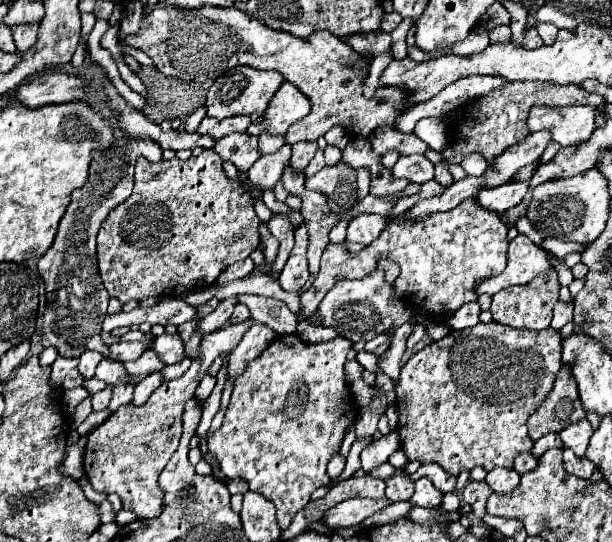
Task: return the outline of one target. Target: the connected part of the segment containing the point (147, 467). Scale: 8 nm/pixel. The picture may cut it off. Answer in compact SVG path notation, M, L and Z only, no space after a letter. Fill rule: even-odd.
M249 317L239 325L229 325L225 329L213 331L211 335L203 335L199 345L201 355L193 359L185 375L161 383L161 387L153 391L145 405L121 405L115 413L111 413L111 417L105 423L101 423L89 433L85 447L85 473L95 491L117 493L121 497L123 509L137 513L137 517L159 515L163 493L157 485L157 477L165 469L167 461L179 445L185 403L195 395L195 389L199 381L209 373L213 359L221 353L233 351L233 347L239 343L239 339L253 323L253 317Z

